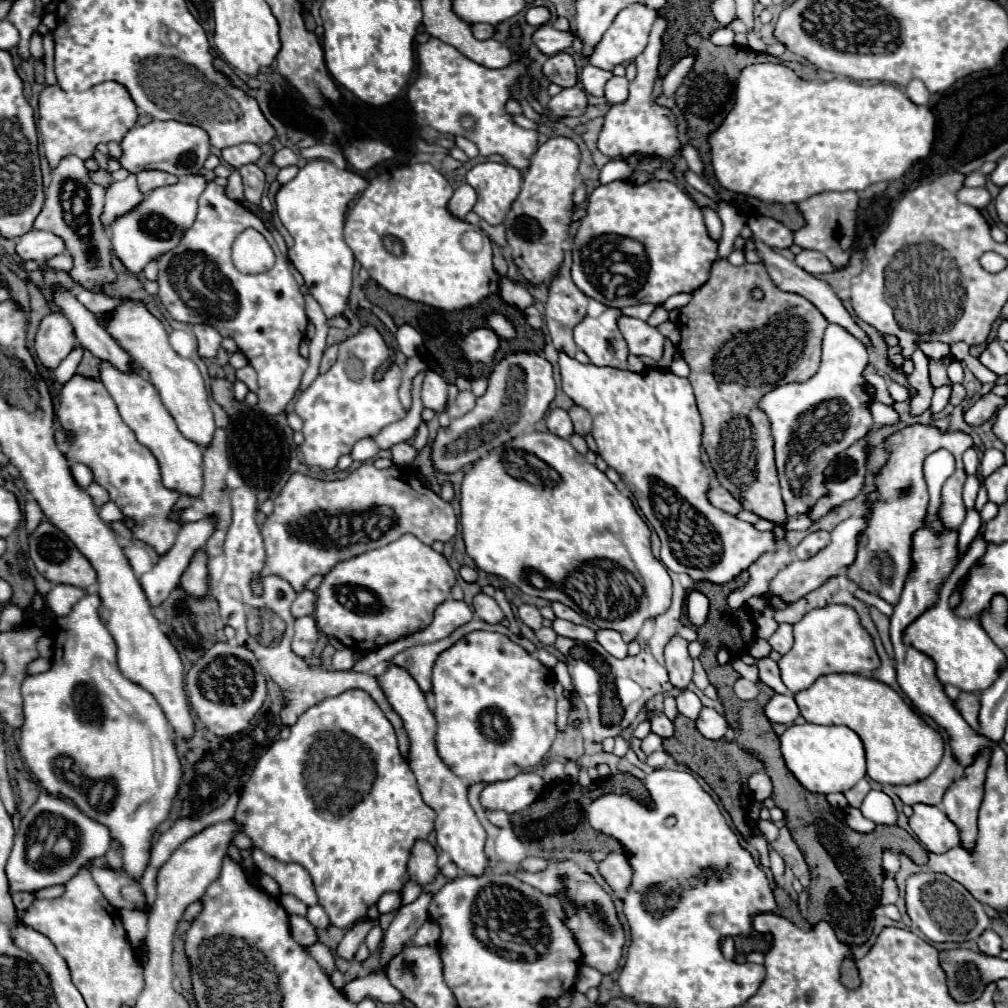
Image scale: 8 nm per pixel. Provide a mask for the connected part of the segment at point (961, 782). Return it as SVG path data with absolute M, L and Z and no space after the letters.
M982 752L976 762L972 766L968 766L962 776L958 776L952 784L952 788L946 792L942 804L938 806L948 820L952 820L952 824L956 824L958 832L960 832L960 844L964 844L964 848L972 848L972 840L976 840L976 816L978 816L978 808L982 802L982 784L984 784L984 772L988 766L988 752Z

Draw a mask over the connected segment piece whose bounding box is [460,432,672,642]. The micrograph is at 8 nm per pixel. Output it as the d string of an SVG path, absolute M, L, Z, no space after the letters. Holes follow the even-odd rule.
M550 432L520 434L502 448L488 452L464 474L460 486L460 526L466 554L476 562L476 566L488 574L508 580L528 596L544 598L548 602L562 602L582 612L582 606L562 592L562 584L570 570L580 570L584 574L588 572L596 580L598 592L602 592L602 606L598 602L598 616L594 616L596 628L616 630L624 642L632 642L636 638L644 620L664 614L670 606L672 582L662 562L652 556L650 528L644 518L636 512L630 498L616 490L604 472L588 464L568 440L562 440ZM600 560L620 564L636 576L636 582L644 588L644 592L640 598L632 598L632 608L626 608L626 604L608 590L608 572L596 566ZM532 574L540 574L546 580L544 588L536 588L530 582Z

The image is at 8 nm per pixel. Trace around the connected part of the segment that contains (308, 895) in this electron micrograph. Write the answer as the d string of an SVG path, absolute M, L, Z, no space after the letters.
M254 848L252 858L260 872L272 876L280 884L282 894L292 894L298 900L302 900L306 906L318 904L312 878L300 864L284 864L280 860L268 856L266 852L260 852L258 848Z

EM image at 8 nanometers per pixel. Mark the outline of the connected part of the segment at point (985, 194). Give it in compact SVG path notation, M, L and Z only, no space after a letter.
M962 186L956 196L958 196L960 202L970 204L974 208L986 208L988 202L992 200L990 192L986 188L966 188L966 186Z

